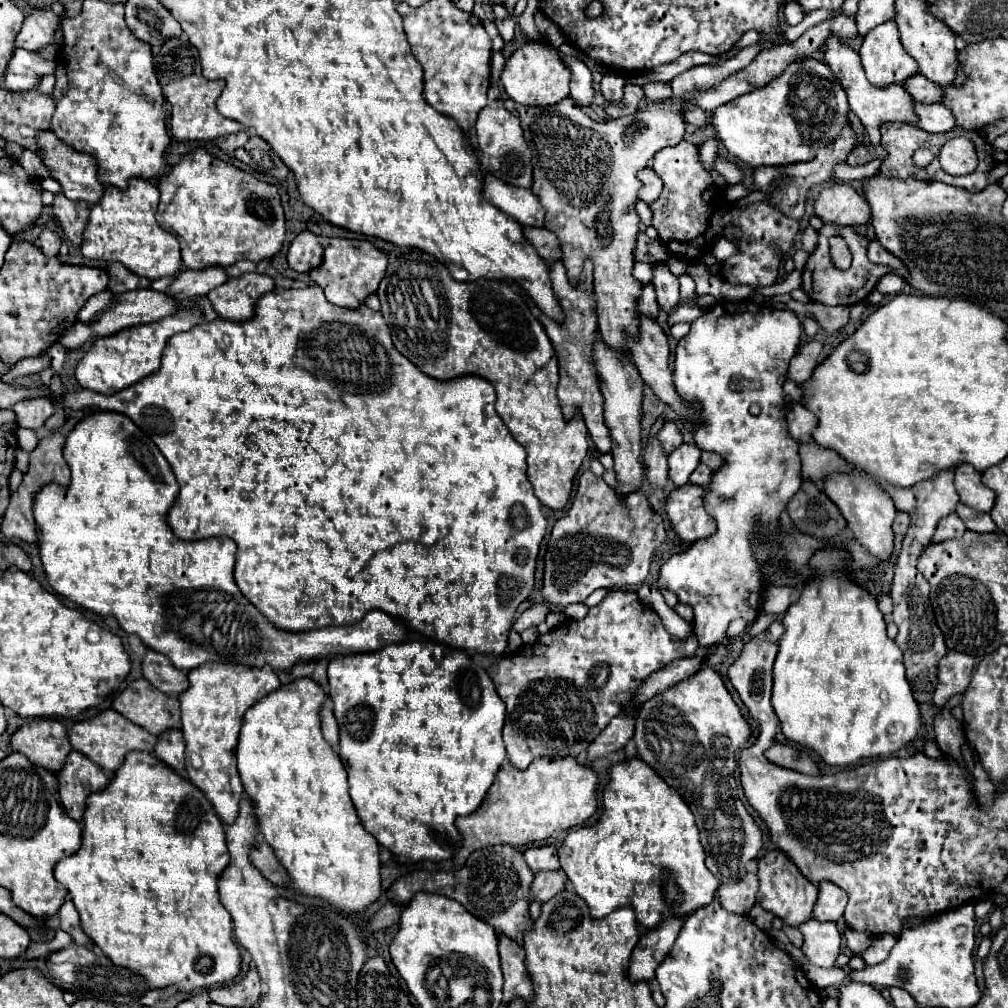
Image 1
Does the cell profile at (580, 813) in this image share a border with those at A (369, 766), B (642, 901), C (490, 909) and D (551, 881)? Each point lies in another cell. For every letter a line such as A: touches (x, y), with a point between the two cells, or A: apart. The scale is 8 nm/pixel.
A: touches (488, 790)
B: touches (577, 827)
C: touches (484, 848)
D: apart

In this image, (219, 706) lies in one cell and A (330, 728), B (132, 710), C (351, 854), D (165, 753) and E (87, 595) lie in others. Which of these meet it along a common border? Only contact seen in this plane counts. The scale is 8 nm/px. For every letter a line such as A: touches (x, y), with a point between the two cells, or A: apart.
A: apart
B: touches (179, 711)
C: touches (238, 738)
D: touches (184, 752)
E: touches (236, 663)

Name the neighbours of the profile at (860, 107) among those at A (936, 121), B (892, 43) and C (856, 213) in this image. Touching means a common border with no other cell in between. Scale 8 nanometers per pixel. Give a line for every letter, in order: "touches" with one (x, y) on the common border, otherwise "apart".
A: touches (913, 112)
B: touches (869, 80)
C: apart

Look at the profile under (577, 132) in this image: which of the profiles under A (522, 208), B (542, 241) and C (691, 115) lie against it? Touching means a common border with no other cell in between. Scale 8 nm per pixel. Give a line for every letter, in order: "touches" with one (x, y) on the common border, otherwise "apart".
A: touches (540, 203)
B: touches (557, 240)
C: touches (681, 115)

